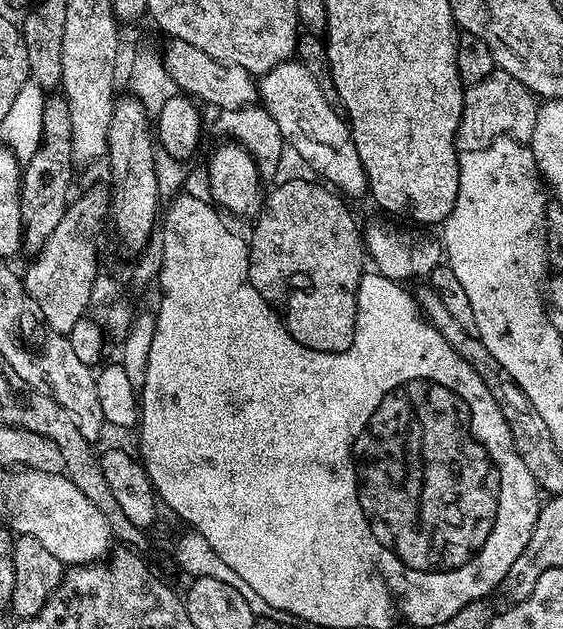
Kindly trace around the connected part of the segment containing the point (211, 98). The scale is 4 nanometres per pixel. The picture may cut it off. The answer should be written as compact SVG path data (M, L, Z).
M169 38L168 48L162 51L164 67L170 73L174 85L185 96L193 100L201 99L209 103L217 112L222 110L242 109L243 106L255 104L258 99L258 85L253 76L236 63L223 63L210 53L202 53L202 49L194 49L194 45L186 45L186 41Z

